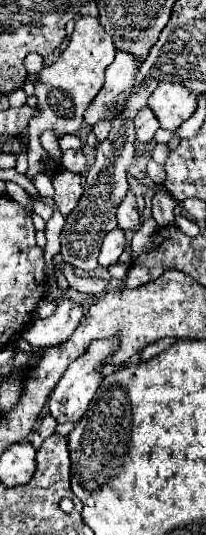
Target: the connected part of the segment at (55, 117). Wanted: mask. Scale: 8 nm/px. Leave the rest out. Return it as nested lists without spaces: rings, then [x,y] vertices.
[[[83,16],[77,20],[75,30],[69,38],[67,48],[61,52],[59,60],[51,66],[45,66],[39,74],[39,82],[35,84],[35,96],[39,114],[31,118],[29,124],[29,170],[27,180],[31,182],[37,174],[47,169],[48,157],[39,142],[39,134],[51,130],[55,134],[77,134],[83,124],[83,112],[91,104],[91,100],[97,96],[97,92],[103,86],[103,72],[115,58],[115,46],[111,36],[103,32],[103,26],[97,18]]]

